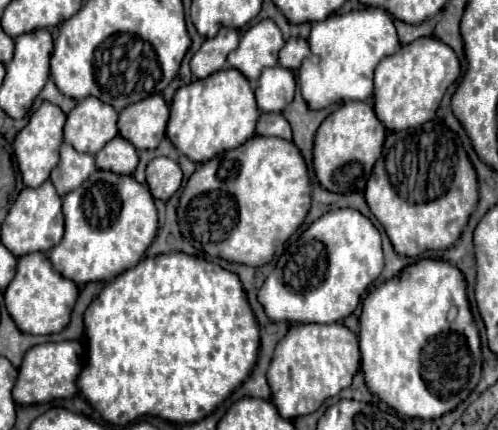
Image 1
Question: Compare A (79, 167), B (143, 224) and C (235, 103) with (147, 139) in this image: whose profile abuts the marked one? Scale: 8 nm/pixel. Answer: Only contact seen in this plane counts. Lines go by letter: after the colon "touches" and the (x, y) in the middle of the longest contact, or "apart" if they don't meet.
A: apart
B: apart
C: touches (167, 121)

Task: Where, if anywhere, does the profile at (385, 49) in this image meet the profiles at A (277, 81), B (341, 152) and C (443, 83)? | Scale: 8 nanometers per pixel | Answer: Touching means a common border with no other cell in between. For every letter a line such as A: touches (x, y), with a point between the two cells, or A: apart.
A: touches (297, 80)
B: touches (351, 100)
C: touches (376, 66)

